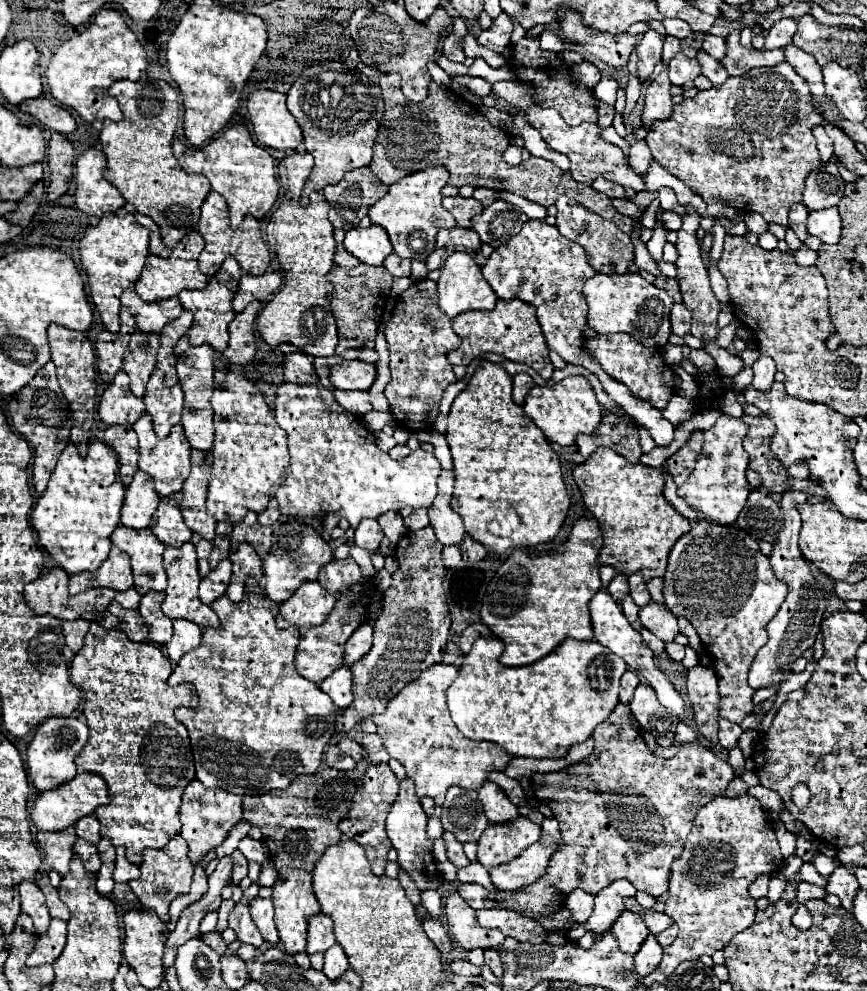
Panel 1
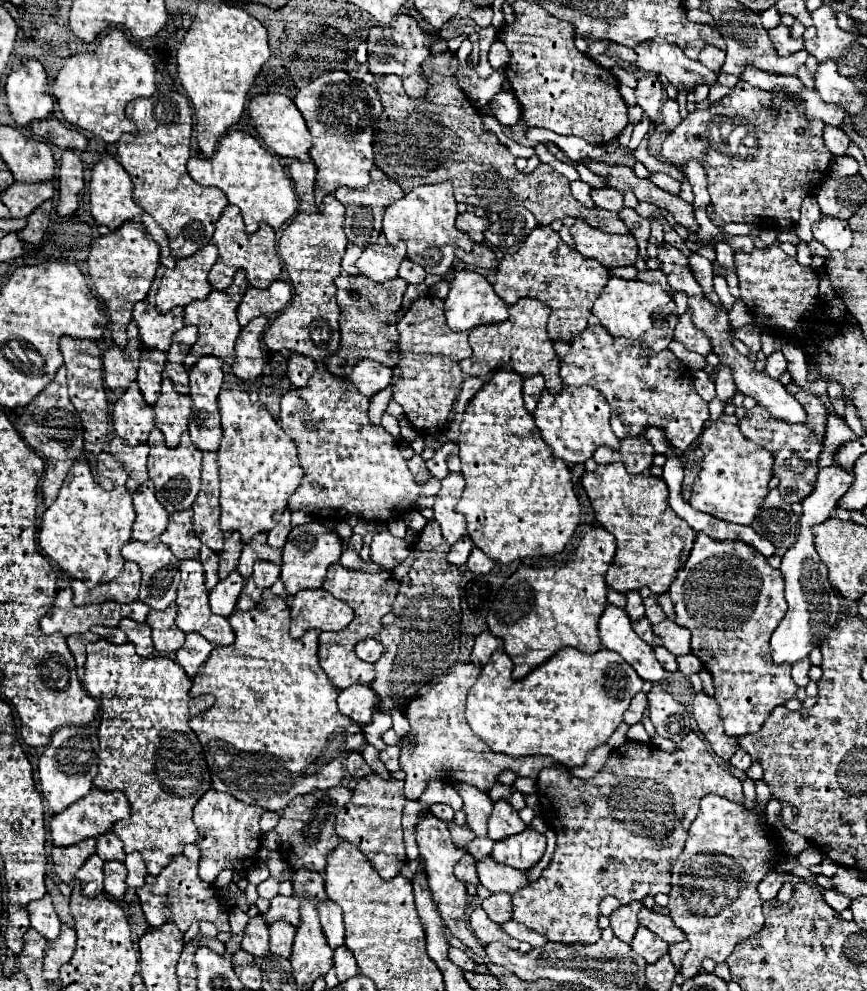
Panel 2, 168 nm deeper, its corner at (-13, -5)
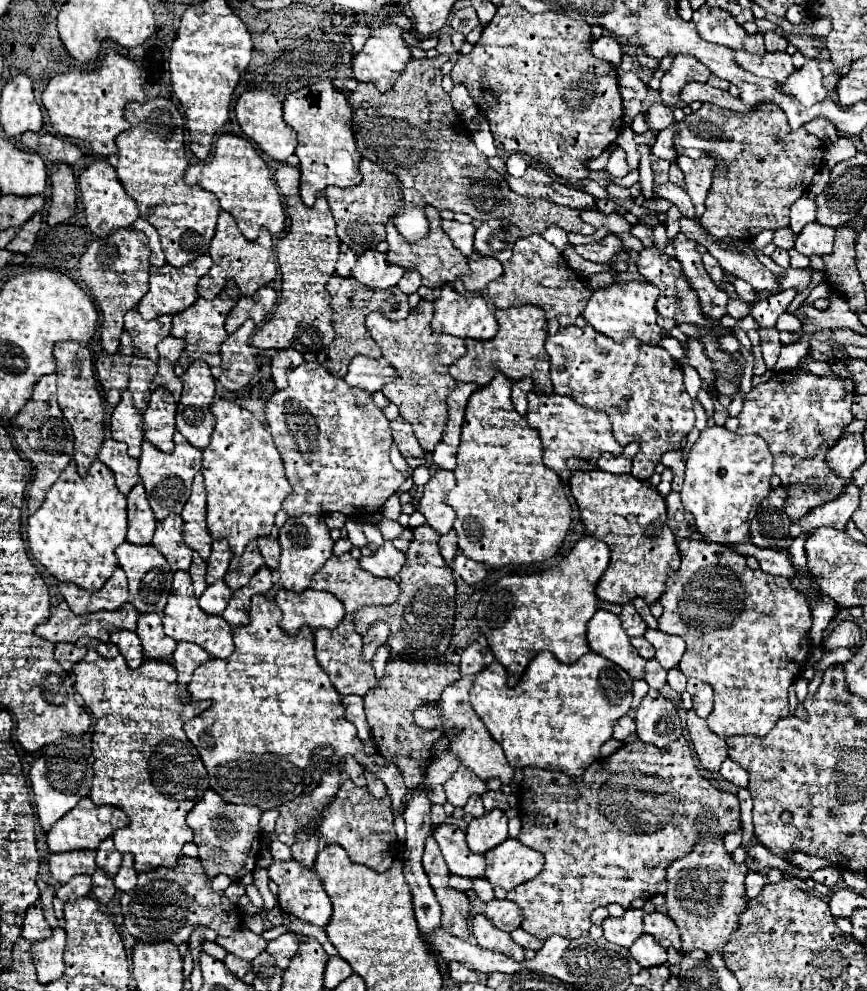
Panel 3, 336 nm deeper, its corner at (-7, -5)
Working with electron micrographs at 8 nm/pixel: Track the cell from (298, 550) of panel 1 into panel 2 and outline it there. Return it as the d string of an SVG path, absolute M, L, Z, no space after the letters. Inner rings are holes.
M310 521L306 525L294 527L286 539L284 551L282 551L282 583L290 595L302 591L302 589L320 589L326 577L326 571L332 563L336 563L342 555L342 541L336 535L336 531L328 529L324 523Z

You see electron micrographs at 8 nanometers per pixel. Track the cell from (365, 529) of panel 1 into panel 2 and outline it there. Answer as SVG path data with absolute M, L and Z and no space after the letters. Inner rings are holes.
M388 529L382 533L376 533L370 545L370 559L384 567L386 571L392 571L396 565L400 565L410 555L410 543L406 539L396 539L390 535Z

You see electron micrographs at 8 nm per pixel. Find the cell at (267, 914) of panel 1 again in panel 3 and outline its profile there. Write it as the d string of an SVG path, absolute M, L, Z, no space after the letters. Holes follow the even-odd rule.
M284 933L278 939L270 941L266 951L276 959L276 965L280 969L286 969L290 963L290 957L294 957L296 949L298 949L298 937L294 933Z

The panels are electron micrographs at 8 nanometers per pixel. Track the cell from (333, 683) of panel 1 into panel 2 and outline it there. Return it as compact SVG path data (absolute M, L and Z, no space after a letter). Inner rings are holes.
M352 685L338 695L338 707L340 711L356 721L358 725L372 723L372 715L378 711L378 697L368 685Z

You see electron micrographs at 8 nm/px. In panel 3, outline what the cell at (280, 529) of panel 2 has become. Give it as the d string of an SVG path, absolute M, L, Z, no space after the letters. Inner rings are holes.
M274 525L272 533L266 535L266 537L260 537L258 539L258 547L260 547L260 553L264 555L264 561L266 561L266 567L268 569L276 569L278 567L278 559L280 559L280 545L278 545L278 527Z

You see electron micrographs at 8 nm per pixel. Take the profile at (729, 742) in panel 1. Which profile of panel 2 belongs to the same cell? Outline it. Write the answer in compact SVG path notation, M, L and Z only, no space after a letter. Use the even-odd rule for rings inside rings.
M738 747L738 751L732 755L730 763L732 763L736 769L740 769L740 771L748 771L748 767L752 765L752 759L746 755L746 751L742 751L742 749Z

